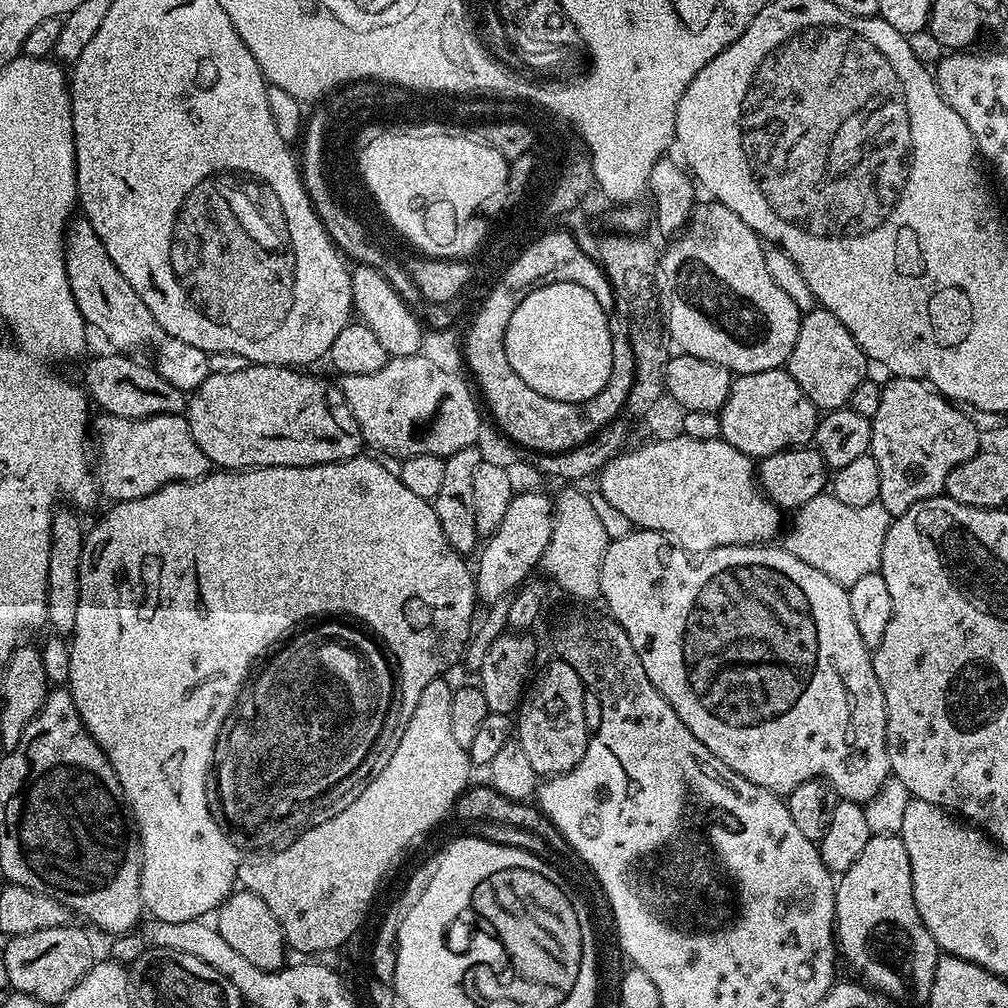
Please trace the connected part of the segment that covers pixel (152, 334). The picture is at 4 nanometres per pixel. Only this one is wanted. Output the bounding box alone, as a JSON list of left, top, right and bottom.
[64,218,210,394]

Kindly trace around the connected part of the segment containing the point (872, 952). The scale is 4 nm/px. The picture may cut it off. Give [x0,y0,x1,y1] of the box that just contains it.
[834,835,942,1005]

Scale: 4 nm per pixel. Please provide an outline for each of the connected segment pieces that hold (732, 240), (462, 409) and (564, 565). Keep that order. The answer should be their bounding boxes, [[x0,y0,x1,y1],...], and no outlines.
[[658,202,802,376],[339,354,482,458],[538,486,610,600]]

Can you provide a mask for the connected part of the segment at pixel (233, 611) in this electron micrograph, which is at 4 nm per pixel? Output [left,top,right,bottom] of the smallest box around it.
[66,454,478,922]

